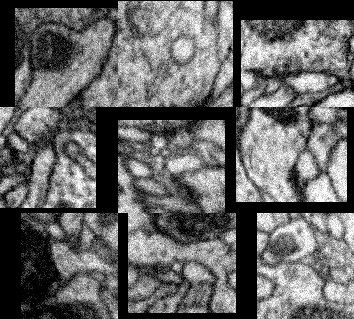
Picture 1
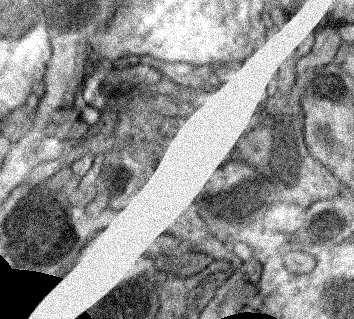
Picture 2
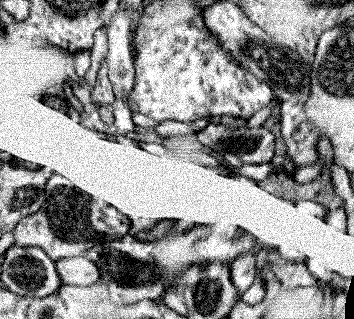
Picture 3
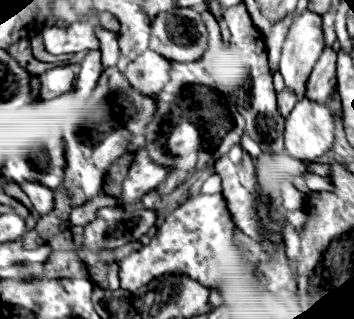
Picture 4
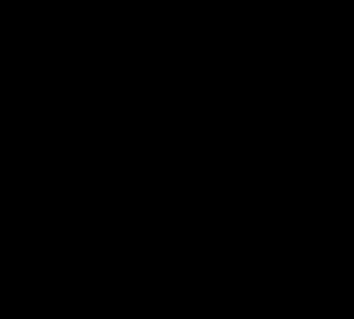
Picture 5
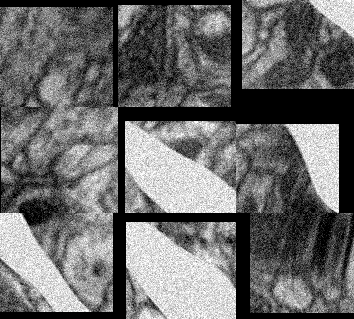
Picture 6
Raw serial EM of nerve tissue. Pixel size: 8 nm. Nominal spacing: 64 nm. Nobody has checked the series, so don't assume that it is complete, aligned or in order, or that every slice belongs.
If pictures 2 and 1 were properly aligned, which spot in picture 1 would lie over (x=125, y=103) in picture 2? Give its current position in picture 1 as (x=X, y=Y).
(x=63, y=141)

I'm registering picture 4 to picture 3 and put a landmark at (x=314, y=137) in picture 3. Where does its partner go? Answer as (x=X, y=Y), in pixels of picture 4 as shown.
(x=59, y=270)

